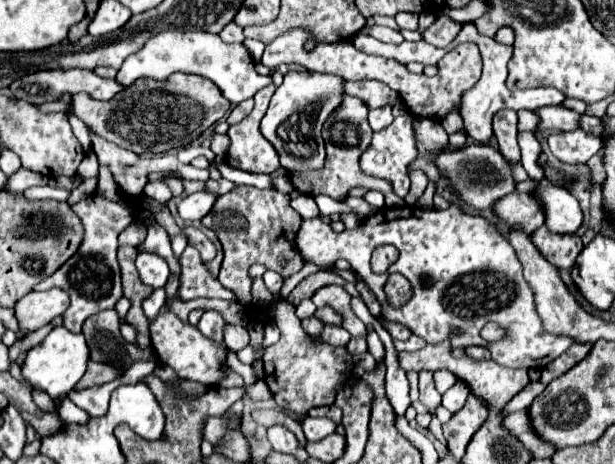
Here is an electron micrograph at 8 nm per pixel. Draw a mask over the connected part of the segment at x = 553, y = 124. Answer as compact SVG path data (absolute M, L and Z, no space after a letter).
M550 106L550 108L538 108L534 110L540 118L538 126L536 126L536 134L538 132L546 132L546 130L554 130L554 132L566 132L566 130L576 130L578 128L578 118L580 114L564 108L564 106Z

